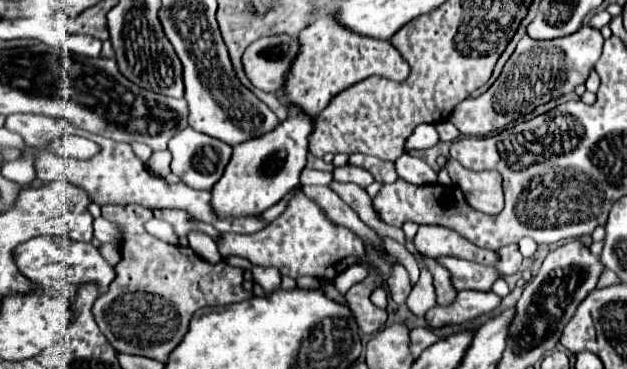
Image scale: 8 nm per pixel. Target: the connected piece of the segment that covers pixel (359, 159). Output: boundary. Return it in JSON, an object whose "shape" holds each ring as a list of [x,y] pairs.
{"shape":[[[355,153],[349,156],[348,163],[367,169],[373,175],[375,181],[382,184],[386,184],[390,180],[393,183],[398,179],[393,162],[382,161],[377,157]]]}

